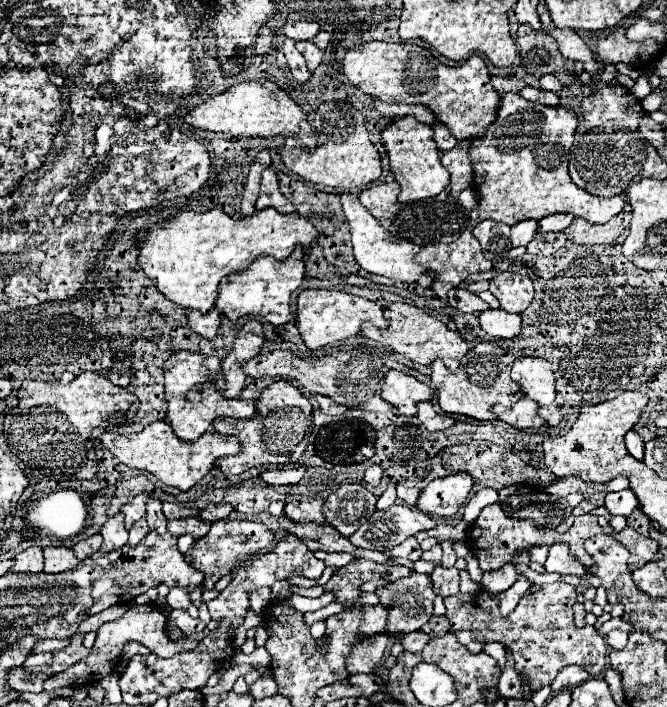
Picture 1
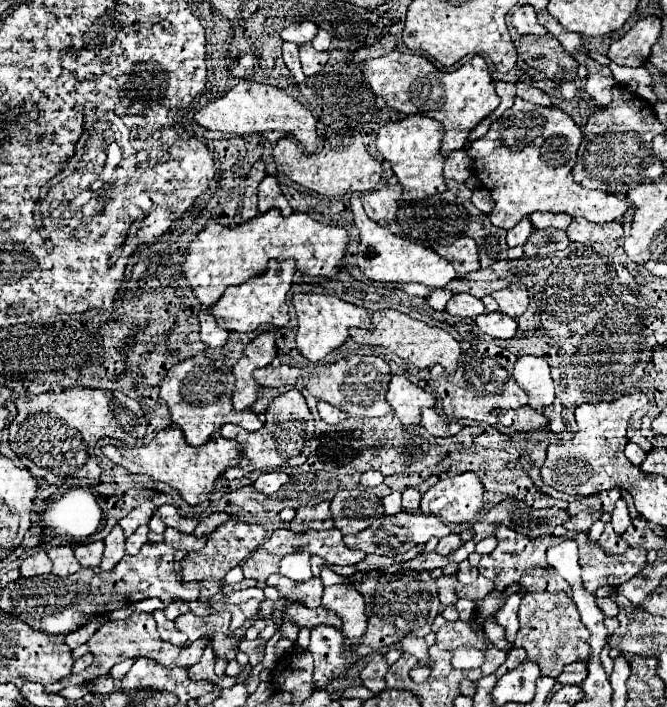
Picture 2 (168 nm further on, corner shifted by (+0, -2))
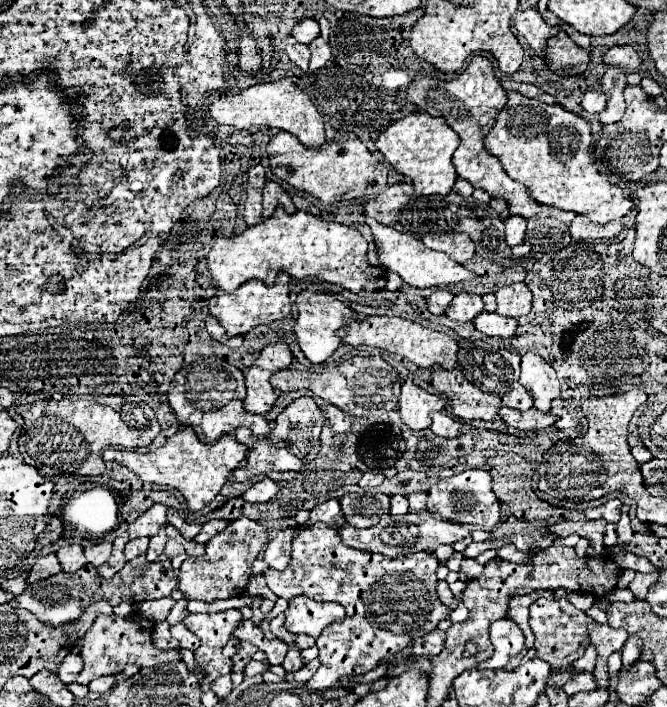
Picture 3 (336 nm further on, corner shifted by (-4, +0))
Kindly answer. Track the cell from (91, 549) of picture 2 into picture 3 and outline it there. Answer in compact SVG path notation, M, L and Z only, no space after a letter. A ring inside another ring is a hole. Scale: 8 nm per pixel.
M101 542L95 546L87 546L85 548L85 558L89 564L93 564L95 568L101 566L103 562L107 562L107 558L111 556L111 542Z

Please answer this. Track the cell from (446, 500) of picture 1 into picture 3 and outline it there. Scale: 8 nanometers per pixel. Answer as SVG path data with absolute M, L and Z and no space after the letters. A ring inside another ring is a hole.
M465 470L451 478L443 478L431 486L427 494L427 510L439 514L443 520L459 524L477 524L493 528L501 520L501 502L497 500L491 484L491 476L485 470Z

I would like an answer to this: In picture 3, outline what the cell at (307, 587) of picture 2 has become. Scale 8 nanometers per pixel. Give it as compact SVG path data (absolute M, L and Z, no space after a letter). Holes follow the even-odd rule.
M313 524L295 536L289 566L281 572L267 570L267 586L285 600L305 594L313 600L337 602L347 612L341 624L329 624L317 638L321 668L307 682L307 688L329 690L339 684L343 674L375 670L385 658L407 648L411 640L435 630L449 612L435 592L437 568L439 560L429 552L387 558L351 548L343 544L339 532L327 524Z

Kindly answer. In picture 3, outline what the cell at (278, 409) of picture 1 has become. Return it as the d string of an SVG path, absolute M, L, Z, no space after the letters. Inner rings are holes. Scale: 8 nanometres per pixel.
M299 398L293 404L289 404L275 420L273 430L267 438L259 438L251 434L249 428L235 430L235 438L245 444L249 450L247 454L247 466L233 472L233 478L237 482L247 482L253 476L267 474L271 470L275 472L287 472L287 470L301 470L307 462L311 462L319 452L319 434L323 428L323 412L315 404L313 398Z

